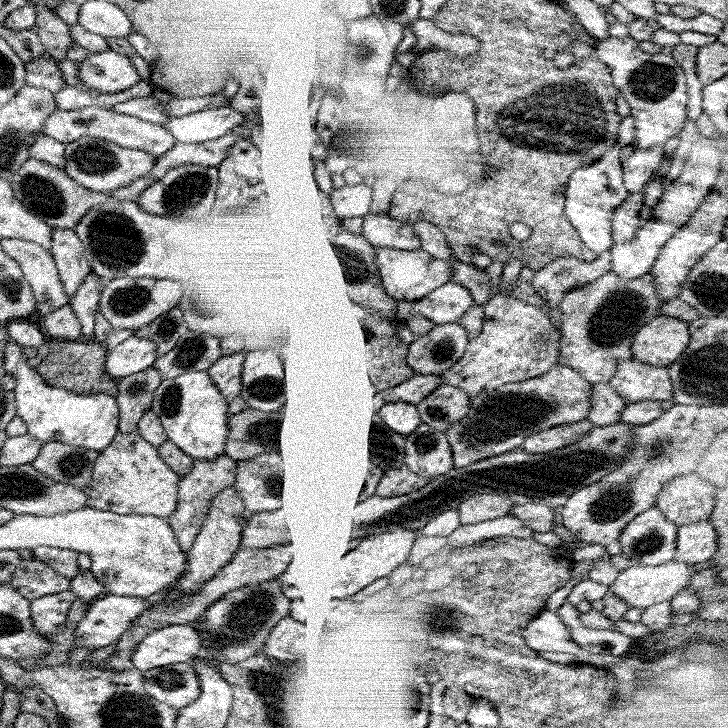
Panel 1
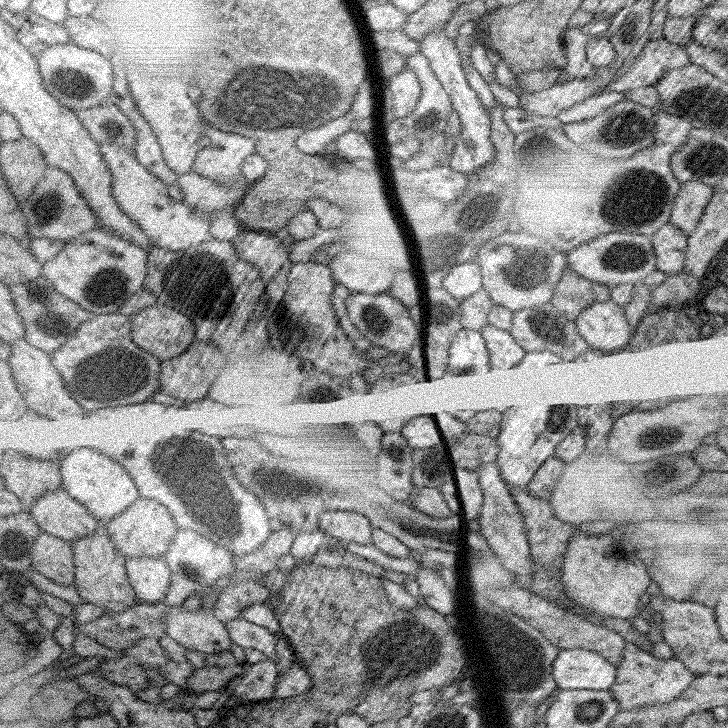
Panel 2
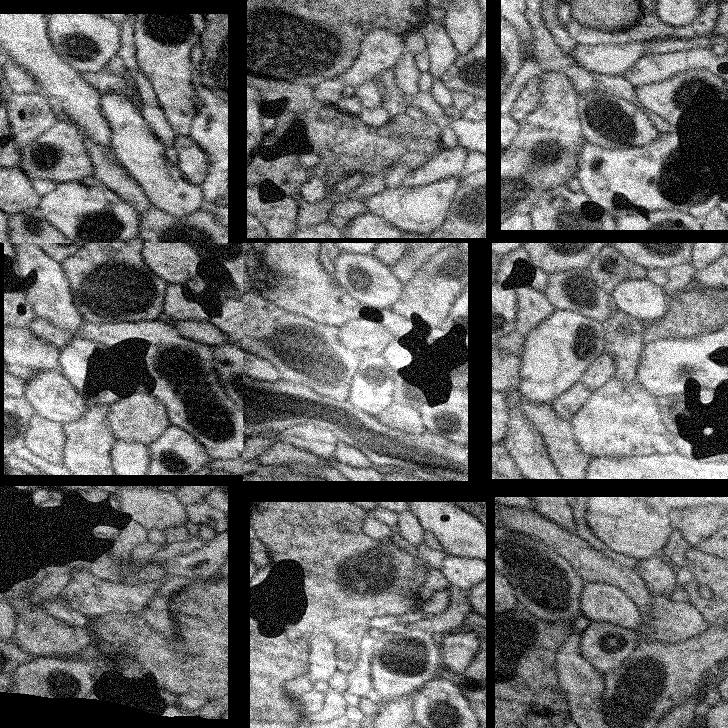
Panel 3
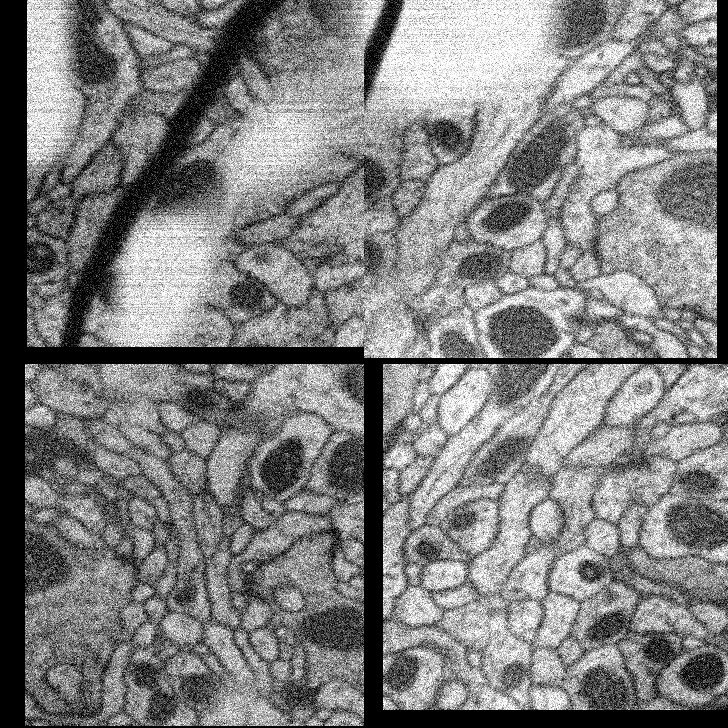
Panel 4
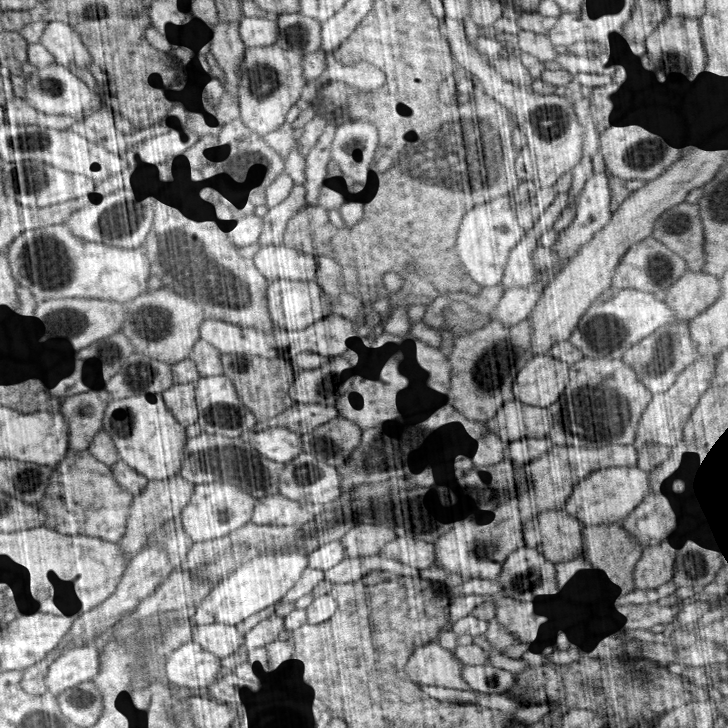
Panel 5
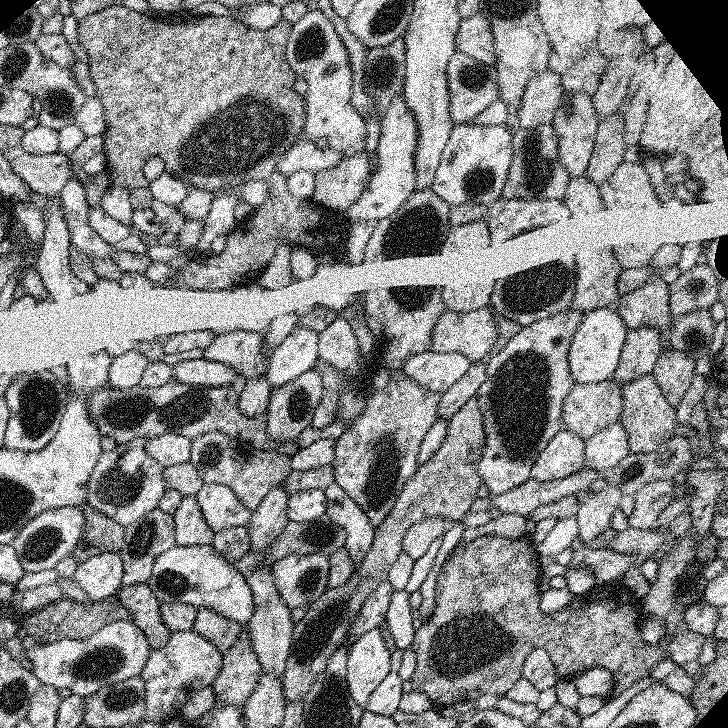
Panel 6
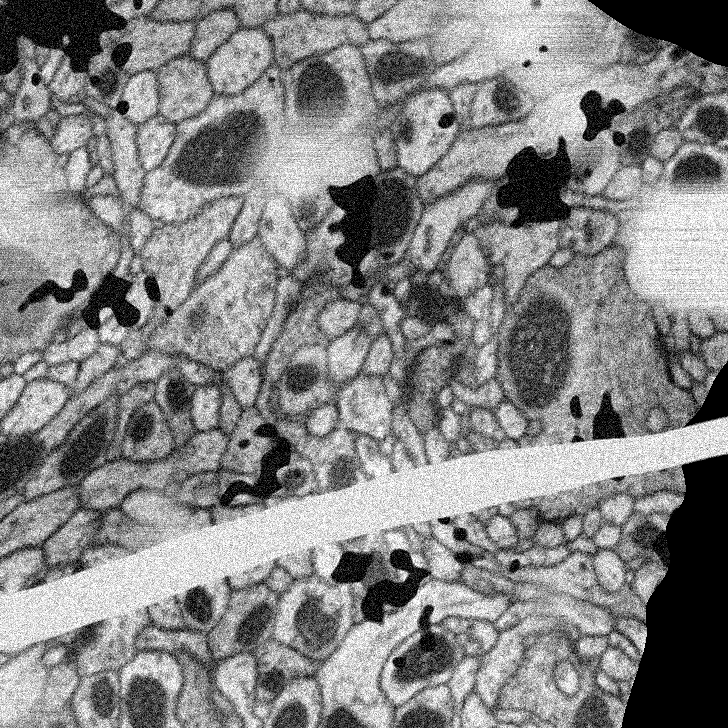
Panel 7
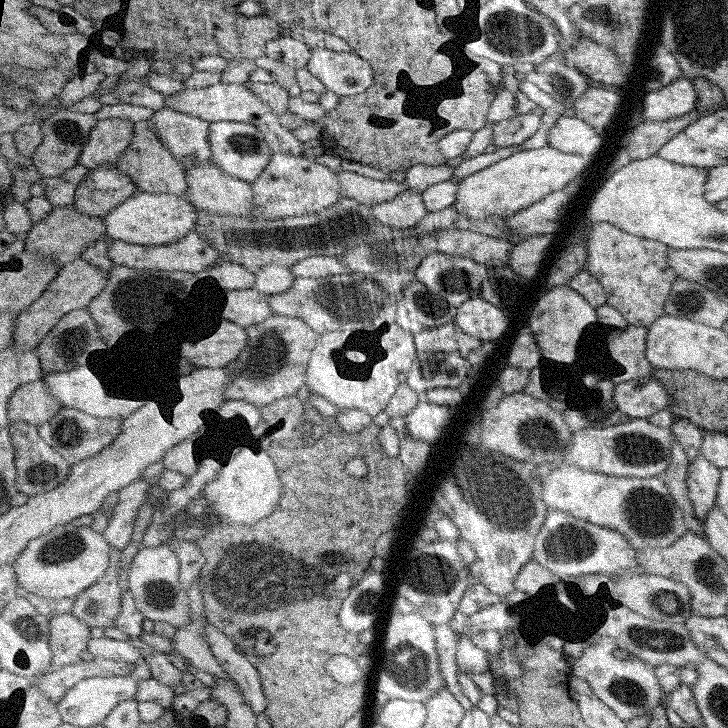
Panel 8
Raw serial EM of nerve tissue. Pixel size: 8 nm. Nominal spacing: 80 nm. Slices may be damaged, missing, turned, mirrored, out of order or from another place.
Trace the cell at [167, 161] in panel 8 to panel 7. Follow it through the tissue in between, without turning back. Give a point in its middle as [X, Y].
[145, 43]

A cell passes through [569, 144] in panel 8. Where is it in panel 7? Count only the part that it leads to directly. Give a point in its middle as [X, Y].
[0, 400]

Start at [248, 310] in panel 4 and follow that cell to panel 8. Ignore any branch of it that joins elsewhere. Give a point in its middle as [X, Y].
[242, 308]

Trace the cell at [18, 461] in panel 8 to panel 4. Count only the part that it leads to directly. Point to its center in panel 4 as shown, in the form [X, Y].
[418, 163]

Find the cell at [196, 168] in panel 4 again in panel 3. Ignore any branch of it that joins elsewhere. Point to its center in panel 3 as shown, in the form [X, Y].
[181, 374]

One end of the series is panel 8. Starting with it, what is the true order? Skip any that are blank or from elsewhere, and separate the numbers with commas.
8, 5, 1, 3, 2, 6, 7, 4

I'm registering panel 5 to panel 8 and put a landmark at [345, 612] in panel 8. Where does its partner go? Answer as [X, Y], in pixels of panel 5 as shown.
[374, 133]

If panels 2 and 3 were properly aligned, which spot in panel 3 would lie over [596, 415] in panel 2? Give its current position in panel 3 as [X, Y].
[626, 343]

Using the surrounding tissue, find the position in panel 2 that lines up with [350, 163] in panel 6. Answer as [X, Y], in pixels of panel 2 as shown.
[201, 178]

